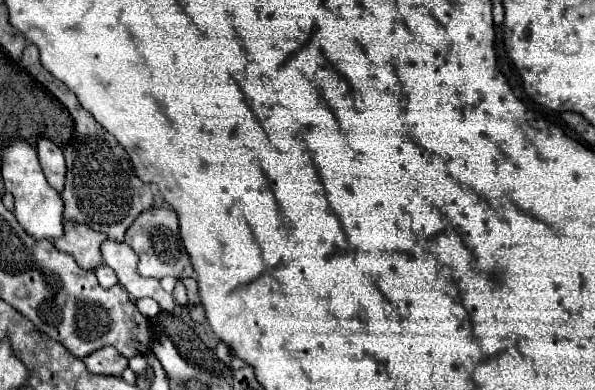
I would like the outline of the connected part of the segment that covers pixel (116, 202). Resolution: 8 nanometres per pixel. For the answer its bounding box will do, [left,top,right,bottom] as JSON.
[21,44,153,242]

